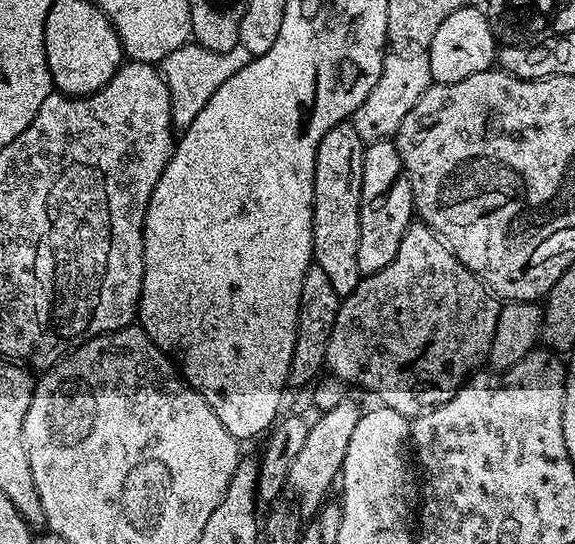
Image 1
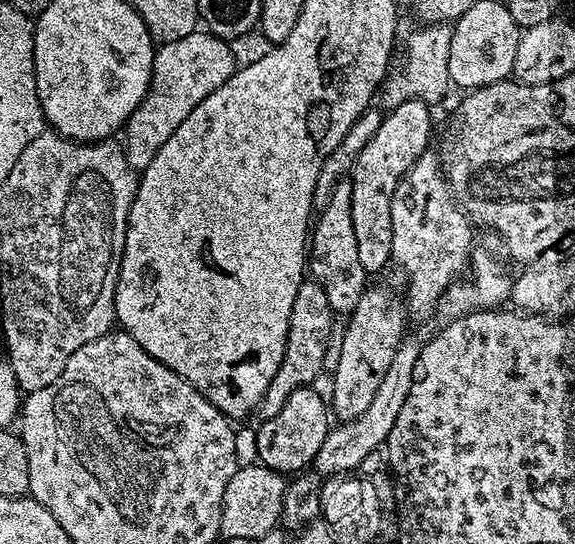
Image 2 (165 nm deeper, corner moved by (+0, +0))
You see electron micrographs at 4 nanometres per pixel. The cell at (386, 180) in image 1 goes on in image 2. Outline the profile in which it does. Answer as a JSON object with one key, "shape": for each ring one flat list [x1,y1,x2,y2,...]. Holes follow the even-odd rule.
{"shape":[[423,99,404,101,391,109,381,119,374,138,366,142,362,154,358,154,358,158,352,164,350,214,354,214,354,239,358,242,358,259,361,260,364,271,369,274,375,274,375,272,382,271,384,267,389,267,394,242,394,230,390,226,390,202,394,198,394,190,398,182,412,169,414,162,418,162,418,158,429,147,428,139,432,136,432,112,433,109,425,104]]}

